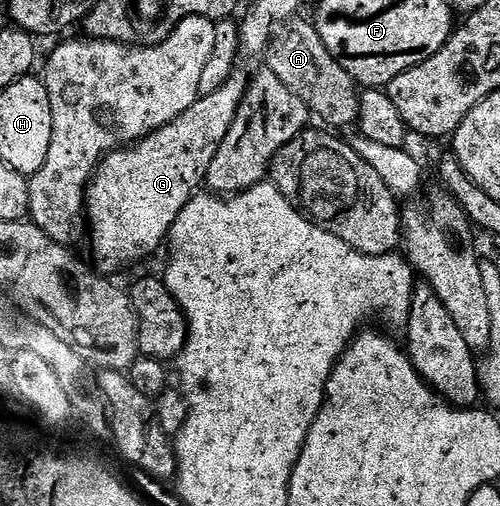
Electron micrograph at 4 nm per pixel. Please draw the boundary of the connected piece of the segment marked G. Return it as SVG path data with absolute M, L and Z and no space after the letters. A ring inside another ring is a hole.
M241 70L235 71L221 86L212 90L212 94L199 96L195 104L184 110L184 114L180 114L163 128L156 129L136 144L120 148L117 152L106 153L105 157L98 161L94 176L86 185L84 220L88 225L88 240L90 236L90 248L94 251L99 273L114 274L110 272L116 271L117 268L126 268L129 264L152 255L161 244L163 247L180 210L203 187L208 166L212 166L212 158L216 158L216 150L220 142L224 142L240 110L250 81L249 75L245 76Z

